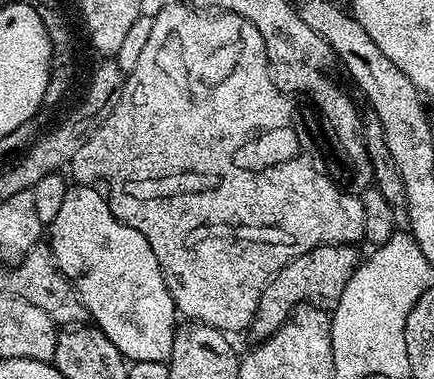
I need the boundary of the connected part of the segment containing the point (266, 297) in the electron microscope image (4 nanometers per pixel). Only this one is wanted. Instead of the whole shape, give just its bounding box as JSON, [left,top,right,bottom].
[249,244,361,343]

